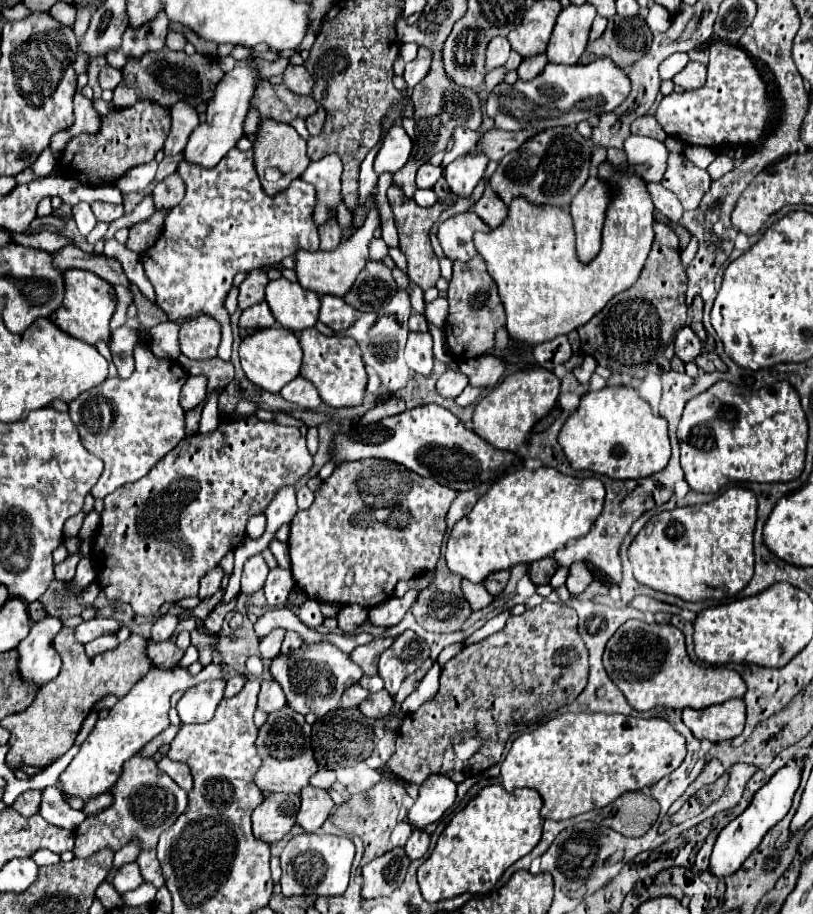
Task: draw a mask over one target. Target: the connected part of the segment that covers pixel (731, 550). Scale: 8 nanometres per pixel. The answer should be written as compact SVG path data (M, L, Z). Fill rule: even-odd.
M732 486L722 496L718 496L708 504L674 508L652 516L628 548L630 562L634 568L634 578L640 584L650 586L652 590L678 596L686 602L700 602L708 598L722 600L728 596L736 596L754 576L752 532L756 524L756 510L758 502L754 492L740 486Z

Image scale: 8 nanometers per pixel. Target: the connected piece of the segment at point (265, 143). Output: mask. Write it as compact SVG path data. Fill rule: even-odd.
M266 120L266 122L260 124L258 140L254 142L254 164L256 164L256 172L258 172L258 178L260 178L262 190L268 196L280 194L280 192L284 192L290 186L292 180L300 178L302 172L308 168L310 158L306 156L306 142L298 136L298 132L292 126L276 124L274 120ZM268 166L278 166L282 170L282 178L276 184L270 184L270 182L264 180L264 168L268 168Z

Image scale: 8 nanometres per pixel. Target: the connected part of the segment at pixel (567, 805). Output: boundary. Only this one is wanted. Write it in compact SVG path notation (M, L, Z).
M562 714L548 720L530 734L514 740L506 760L502 762L502 786L512 792L516 788L534 788L540 792L544 806L542 818L566 820L594 808L604 808L624 792L648 788L674 772L686 756L686 740L670 722L662 718L632 718L622 714Z

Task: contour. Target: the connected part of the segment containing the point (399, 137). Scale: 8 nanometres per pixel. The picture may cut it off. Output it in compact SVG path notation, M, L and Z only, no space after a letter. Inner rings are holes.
M394 124L386 132L382 146L374 158L374 172L384 174L384 172L400 170L408 162L410 152L412 152L410 136L404 132L404 128L400 124Z

